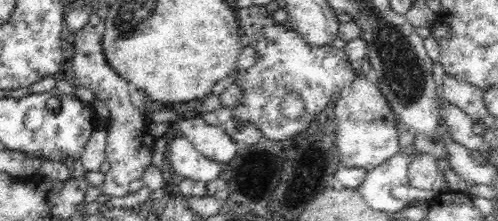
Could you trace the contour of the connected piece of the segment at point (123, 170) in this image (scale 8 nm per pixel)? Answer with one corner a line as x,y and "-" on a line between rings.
90,23
84,24
84,28
75,33
75,52
71,56
71,64
75,74
75,82
86,88
90,88
95,94
96,100
110,108
110,116
105,127
107,129
107,143
105,155
111,164
110,169
105,174
102,194
108,196
126,196
132,192
136,185
140,184
140,179
144,170
152,162
152,148
154,148
154,137
149,134
145,117
140,113
142,108
132,105
130,93
132,88
124,77
116,74
112,67
108,66
108,61
102,52
102,31
101,28
94,27

